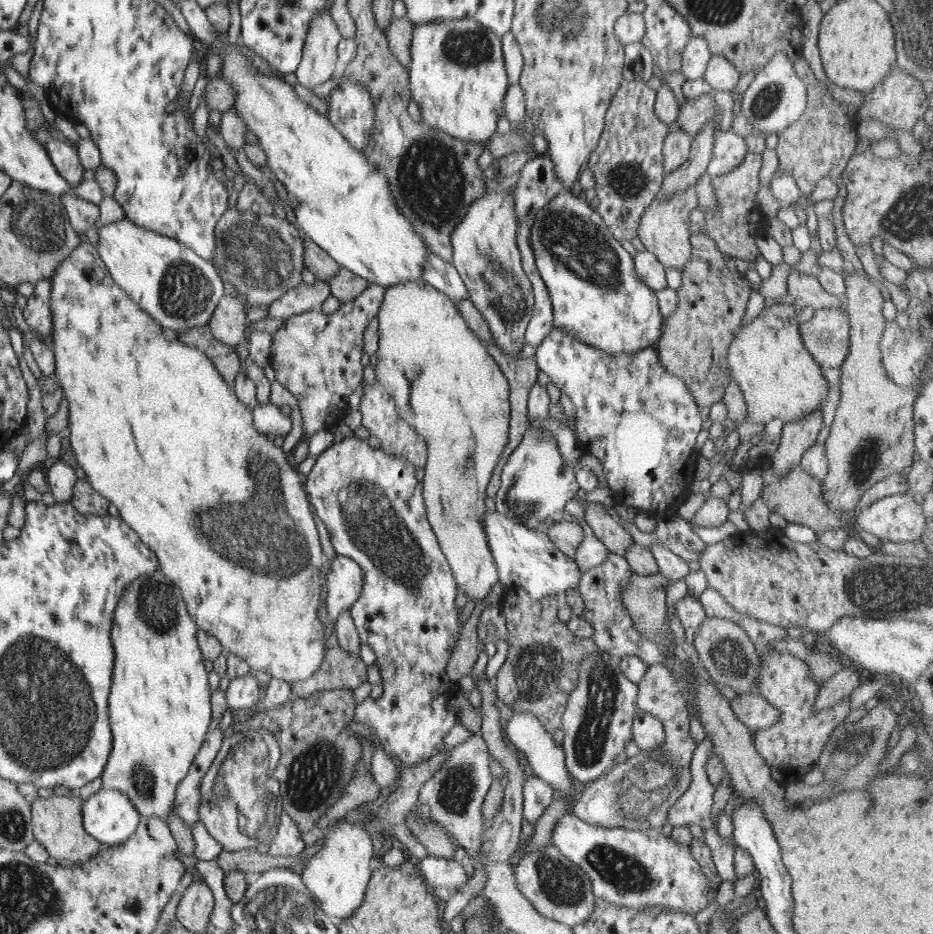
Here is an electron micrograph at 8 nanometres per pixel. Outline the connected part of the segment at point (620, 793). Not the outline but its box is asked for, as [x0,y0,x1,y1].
[572,663,697,830]

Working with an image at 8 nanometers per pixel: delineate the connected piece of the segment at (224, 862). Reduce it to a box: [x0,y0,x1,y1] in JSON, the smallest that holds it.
[215,847,311,875]

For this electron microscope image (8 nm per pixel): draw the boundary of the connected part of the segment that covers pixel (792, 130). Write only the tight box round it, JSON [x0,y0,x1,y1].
[774,55,858,196]

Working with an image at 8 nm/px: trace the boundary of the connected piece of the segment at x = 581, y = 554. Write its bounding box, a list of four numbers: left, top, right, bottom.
[573,519,608,574]

